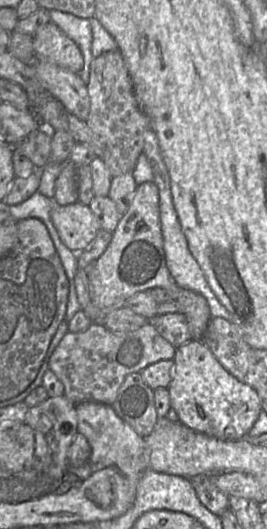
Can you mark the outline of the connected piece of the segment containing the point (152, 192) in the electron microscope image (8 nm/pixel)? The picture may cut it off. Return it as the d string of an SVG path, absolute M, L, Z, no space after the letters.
M153 181L137 186L128 210L122 215L105 252L86 269L91 298L104 312L124 306L124 301L138 292L166 289L177 302L188 322L192 340L202 339L211 320L206 299L197 292L182 288L172 278L165 259L159 212L159 190Z

